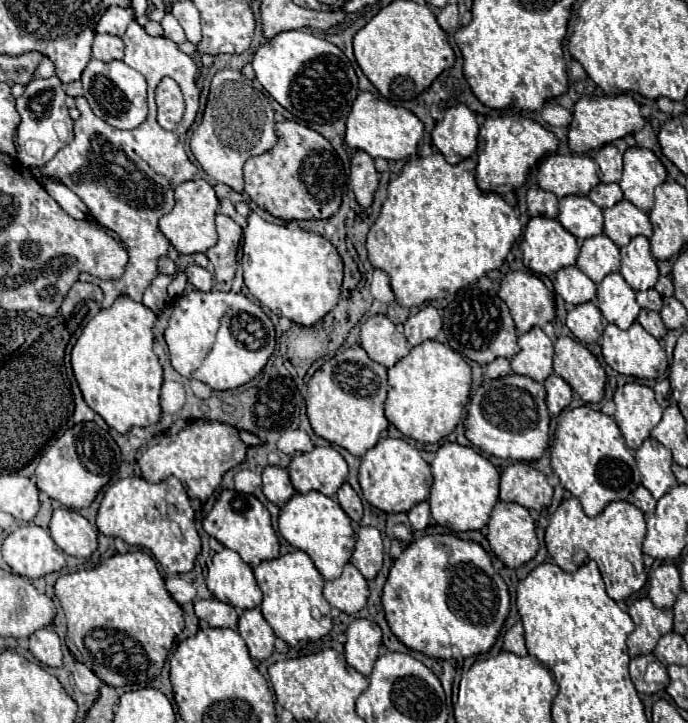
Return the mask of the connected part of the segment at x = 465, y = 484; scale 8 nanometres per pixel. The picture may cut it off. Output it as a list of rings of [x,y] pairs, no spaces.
[[[443,443],[439,447],[439,451],[435,453],[435,459],[431,463],[431,473],[433,473],[433,485],[431,485],[431,497],[429,503],[423,501],[419,505],[415,505],[407,515],[409,515],[409,523],[413,529],[425,529],[429,525],[429,519],[433,515],[433,519],[451,529],[451,531],[475,531],[475,529],[483,529],[489,521],[489,513],[495,507],[495,503],[499,501],[499,471],[477,451],[473,451],[471,447],[463,447],[459,443]]]

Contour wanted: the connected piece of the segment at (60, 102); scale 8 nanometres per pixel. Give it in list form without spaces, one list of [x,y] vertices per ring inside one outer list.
[[[57,77],[49,79],[31,79],[25,87],[25,93],[15,101],[17,113],[21,115],[21,123],[17,127],[17,143],[19,153],[17,159],[25,167],[45,165],[61,147],[65,147],[73,139],[73,119],[67,113],[65,91]]]

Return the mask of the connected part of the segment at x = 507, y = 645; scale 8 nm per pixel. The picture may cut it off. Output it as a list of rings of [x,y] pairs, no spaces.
[[[515,623],[515,625],[505,633],[503,649],[509,651],[509,653],[515,653],[515,655],[527,655],[525,639],[523,639],[523,625],[521,625],[521,623]]]

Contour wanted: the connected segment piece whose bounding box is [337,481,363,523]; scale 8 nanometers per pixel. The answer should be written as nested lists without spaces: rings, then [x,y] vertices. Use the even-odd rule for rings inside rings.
[[[345,481],[343,485],[341,485],[341,489],[337,491],[337,501],[339,501],[339,505],[343,507],[343,511],[349,515],[349,519],[353,519],[353,521],[361,521],[361,515],[363,515],[363,505],[361,505],[361,499],[359,499],[359,495],[353,491],[353,487]]]

